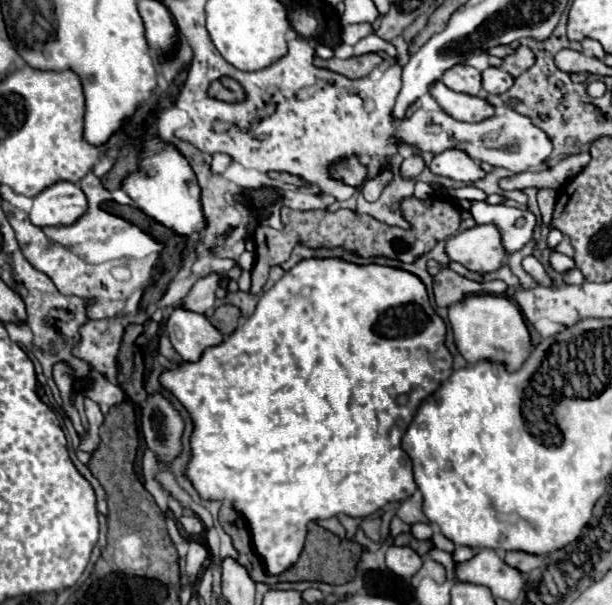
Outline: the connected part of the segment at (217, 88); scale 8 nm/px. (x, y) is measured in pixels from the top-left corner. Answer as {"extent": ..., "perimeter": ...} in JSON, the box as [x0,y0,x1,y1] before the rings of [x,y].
{"extent":[210,82,242,102],"perimeter":[[[214,82],[214,84],[210,86],[210,96],[220,98],[220,100],[226,100],[226,102],[236,102],[236,100],[242,100],[242,94],[228,90],[228,88],[226,88],[226,86],[222,86],[220,82]]]}

